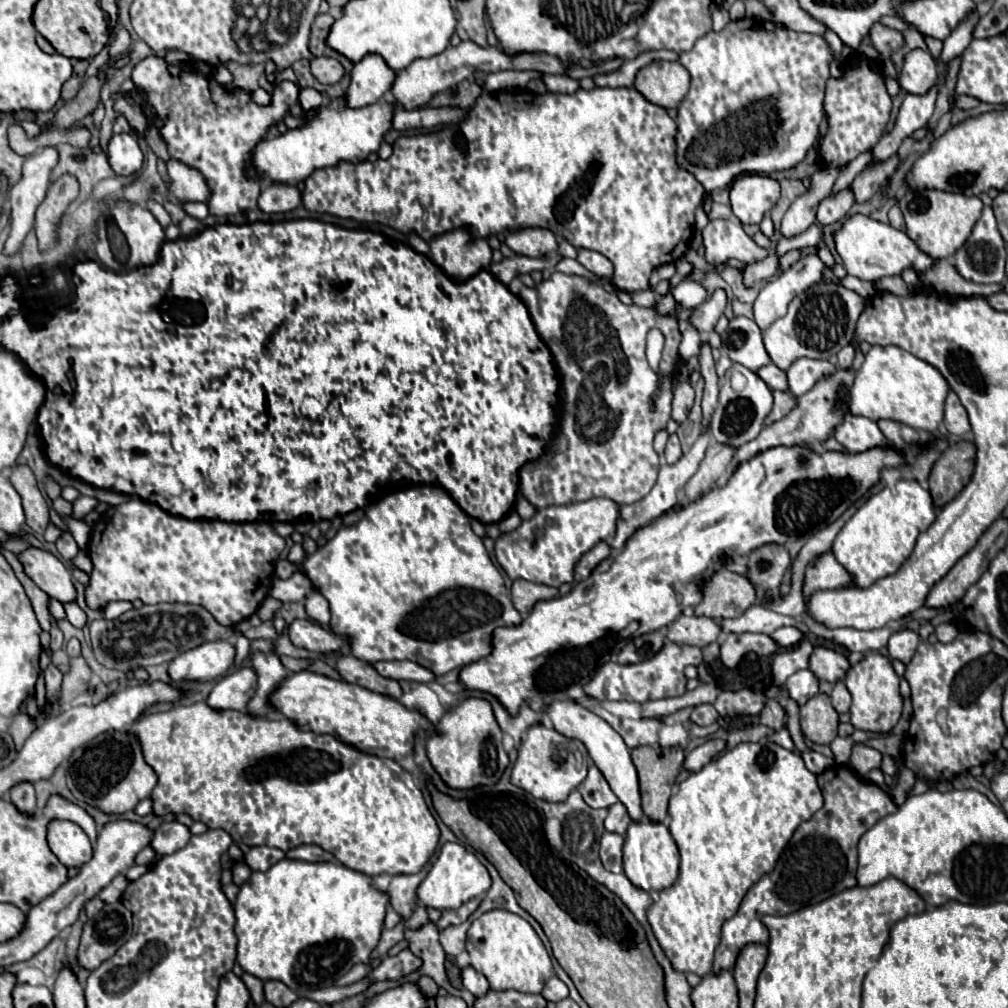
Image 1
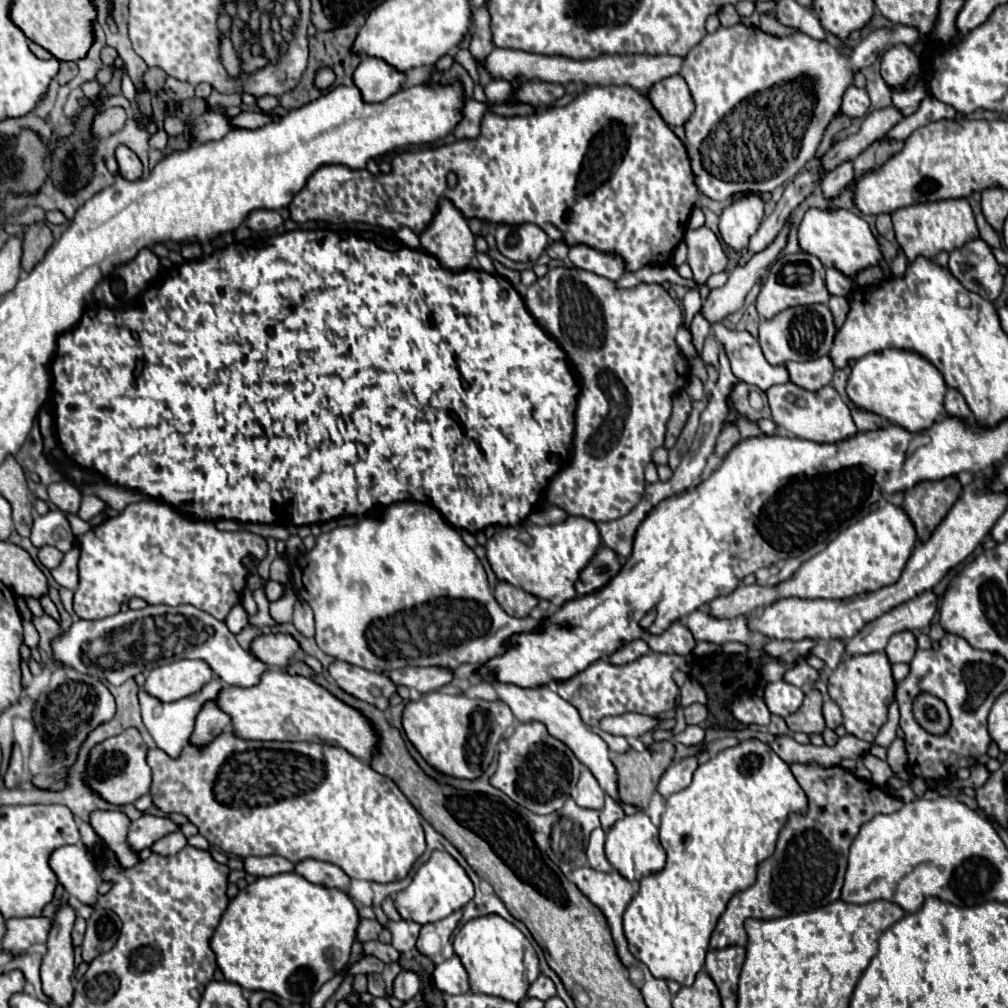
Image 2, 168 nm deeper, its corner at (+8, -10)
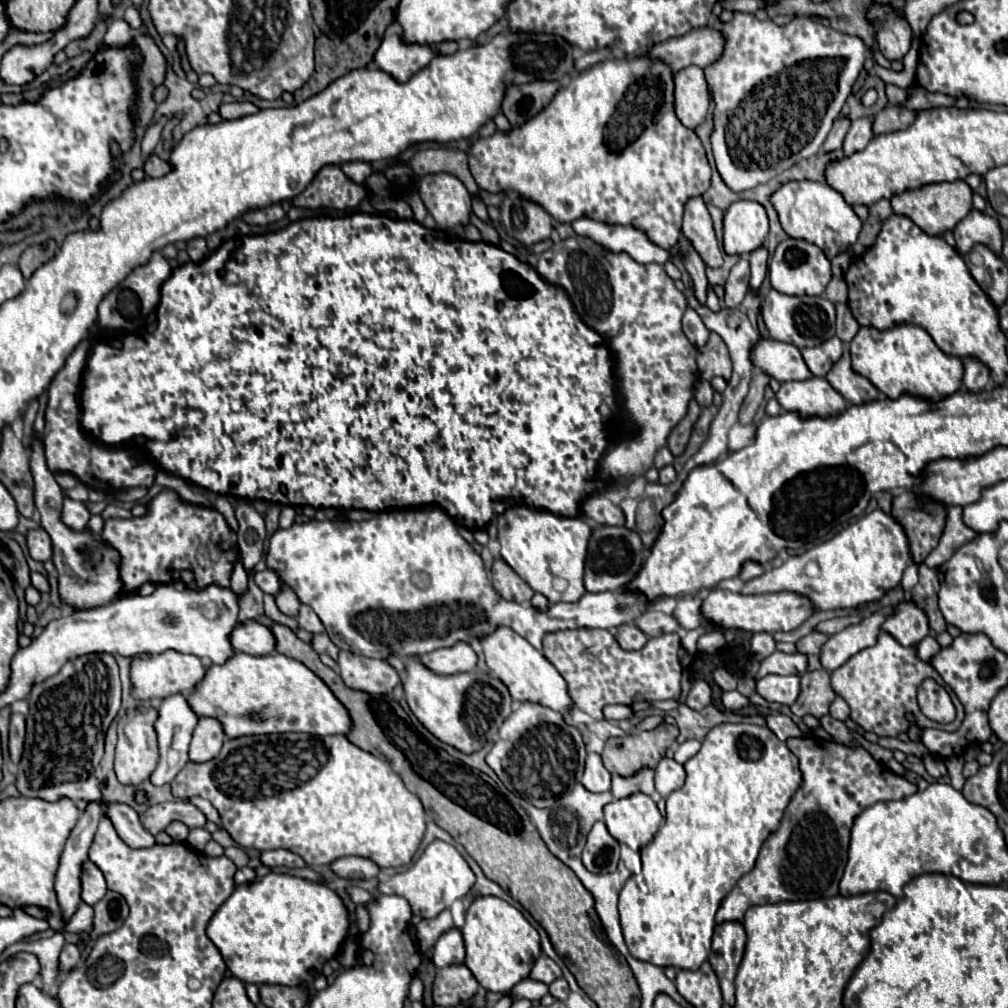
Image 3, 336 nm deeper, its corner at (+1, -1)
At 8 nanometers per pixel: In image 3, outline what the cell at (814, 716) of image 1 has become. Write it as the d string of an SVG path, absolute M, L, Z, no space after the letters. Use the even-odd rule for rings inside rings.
M815 670L805 672L801 676L801 694L791 706L791 712L799 718L805 714L811 714L815 718L821 718L829 714L829 704L835 700L835 692L829 684L829 672L827 670Z

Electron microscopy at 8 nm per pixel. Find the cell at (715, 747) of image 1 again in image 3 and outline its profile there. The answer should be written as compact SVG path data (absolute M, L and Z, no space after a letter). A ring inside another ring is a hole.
M663 758L659 762L659 766L655 768L655 790L663 798L667 798L673 790L683 786L685 776L687 776L685 768L679 762L675 762L671 758Z

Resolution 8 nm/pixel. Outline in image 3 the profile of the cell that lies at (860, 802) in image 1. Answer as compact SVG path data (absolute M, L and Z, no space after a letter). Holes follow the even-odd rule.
M817 736L791 738L787 740L787 746L799 758L803 784L791 798L781 826L763 844L755 868L745 874L721 902L717 910L717 924L743 922L747 908L753 904L837 896L847 864L849 834L855 818L867 806L887 800L901 800L917 792L915 784L893 774L885 764L873 760L863 748L853 750L835 742L825 742Z

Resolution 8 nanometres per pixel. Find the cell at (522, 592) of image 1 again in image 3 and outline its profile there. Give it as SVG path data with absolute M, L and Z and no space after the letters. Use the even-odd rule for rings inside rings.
M495 558L491 572L493 572L493 586L505 600L525 604L533 598L535 594L533 588L523 578L519 578L519 574L511 566L507 566L501 558Z

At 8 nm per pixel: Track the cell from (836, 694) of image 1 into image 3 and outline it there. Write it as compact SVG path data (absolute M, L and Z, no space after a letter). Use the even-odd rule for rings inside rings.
M837 696L833 700L833 704L831 704L831 712L829 714L833 718L837 718L837 720L847 720L849 718L849 706L847 706L847 702L841 696Z

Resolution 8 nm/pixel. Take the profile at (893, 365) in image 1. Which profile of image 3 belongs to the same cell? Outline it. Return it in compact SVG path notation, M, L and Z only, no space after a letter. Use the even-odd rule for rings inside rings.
M901 324L885 332L875 328L859 328L857 336L849 344L849 352L855 372L865 376L879 392L893 400L903 394L911 394L929 402L939 402L961 388L961 360L941 352L933 338L923 328L913 324Z

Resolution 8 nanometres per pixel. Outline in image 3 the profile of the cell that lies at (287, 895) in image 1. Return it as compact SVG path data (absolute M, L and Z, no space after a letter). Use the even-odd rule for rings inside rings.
M271 872L237 886L211 918L207 936L219 948L231 974L245 984L309 986L323 974L323 966L341 954L349 922L345 902L329 886Z

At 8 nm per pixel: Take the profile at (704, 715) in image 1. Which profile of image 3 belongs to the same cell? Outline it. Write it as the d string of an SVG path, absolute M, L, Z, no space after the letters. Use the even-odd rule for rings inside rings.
M695 682L691 692L689 692L689 698L687 698L687 706L691 710L703 710L705 706L709 706L711 702L711 688L707 682Z

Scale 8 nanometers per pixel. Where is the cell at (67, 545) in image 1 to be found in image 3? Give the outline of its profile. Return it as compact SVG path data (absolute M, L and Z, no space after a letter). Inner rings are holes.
M43 528L29 530L29 534L27 534L27 546L29 546L29 554L35 560L47 562L53 556L53 542L51 542L49 534Z

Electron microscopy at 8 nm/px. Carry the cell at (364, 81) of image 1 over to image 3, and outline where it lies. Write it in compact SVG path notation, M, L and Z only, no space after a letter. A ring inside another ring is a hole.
M387 32L379 50L375 52L375 66L397 82L407 82L419 68L427 66L433 58L429 46L419 44L403 44L401 36L395 32Z

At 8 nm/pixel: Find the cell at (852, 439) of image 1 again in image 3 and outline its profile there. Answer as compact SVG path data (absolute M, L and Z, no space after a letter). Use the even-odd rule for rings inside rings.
M807 378L807 380L783 382L779 392L775 394L775 398L785 412L795 412L801 418L829 418L829 416L843 414L847 410L845 398L825 378Z

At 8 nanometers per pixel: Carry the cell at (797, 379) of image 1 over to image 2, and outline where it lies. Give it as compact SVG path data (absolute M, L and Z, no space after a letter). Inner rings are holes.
M828 355L818 357L816 361L788 361L788 371L790 371L790 381L808 389L808 391L818 391L824 385L832 381L834 375L834 365Z

